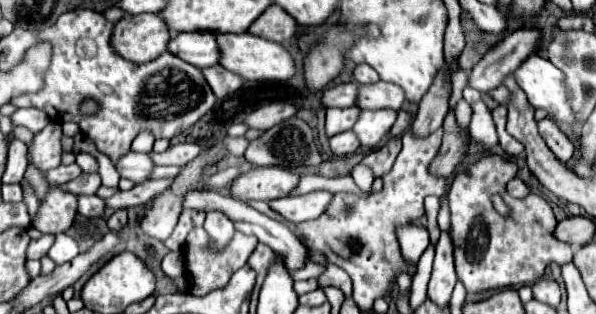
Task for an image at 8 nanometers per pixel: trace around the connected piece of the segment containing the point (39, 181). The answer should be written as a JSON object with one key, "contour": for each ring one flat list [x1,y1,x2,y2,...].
{"contour":[[29,165,27,167,27,173,25,173,25,177,29,179,29,183,33,185,33,189,35,189,35,193,37,193,37,197,41,199,43,195,45,195,45,191,49,189,49,183,45,181,45,177,41,175,43,171,39,171,37,167,33,167,33,165]]}

